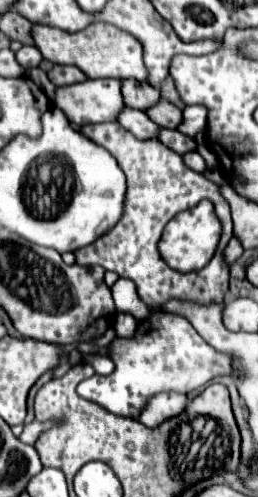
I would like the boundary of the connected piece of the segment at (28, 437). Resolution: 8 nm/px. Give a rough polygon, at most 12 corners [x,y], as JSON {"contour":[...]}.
{"contour":[[55,421],[32,422],[24,426],[20,440],[34,444],[42,432],[56,424]]}

